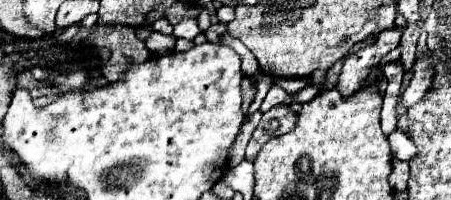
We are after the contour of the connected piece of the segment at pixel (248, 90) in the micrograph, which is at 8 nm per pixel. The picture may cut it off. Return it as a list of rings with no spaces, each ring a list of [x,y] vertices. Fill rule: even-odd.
[[[244,77],[244,81],[242,81],[242,97],[244,97],[242,111],[244,111],[244,115],[248,115],[248,107],[250,107],[250,103],[254,101],[254,95],[256,95],[256,85],[254,85],[254,81],[248,79],[248,77]]]

